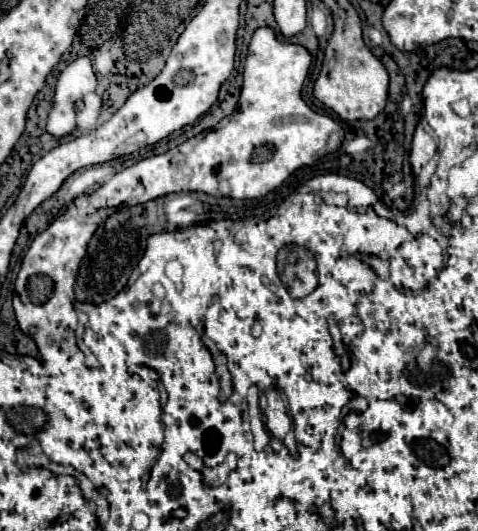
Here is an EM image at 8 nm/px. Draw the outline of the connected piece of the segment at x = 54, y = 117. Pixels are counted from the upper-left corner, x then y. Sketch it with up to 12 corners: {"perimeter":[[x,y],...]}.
{"perimeter":[[81,56],[57,80],[47,132],[76,127],[75,102],[93,92],[91,60]]}

